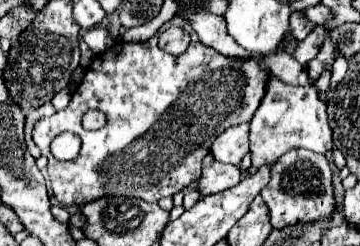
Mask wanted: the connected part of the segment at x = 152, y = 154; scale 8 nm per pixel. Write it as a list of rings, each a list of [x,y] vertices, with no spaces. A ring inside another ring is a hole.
[[[175,16],[175,18],[169,20],[169,22],[165,22],[165,24],[161,26],[161,30],[159,30],[153,38],[149,38],[147,42],[119,42],[119,44],[115,44],[111,50],[107,50],[107,52],[95,56],[95,60],[91,62],[91,66],[87,68],[87,72],[85,72],[85,76],[83,76],[83,82],[81,82],[81,84],[77,86],[77,90],[73,92],[73,98],[71,98],[69,106],[67,106],[65,110],[61,110],[61,112],[53,114],[51,118],[43,118],[43,120],[39,120],[39,122],[35,124],[33,140],[35,140],[35,144],[41,148],[41,154],[49,158],[47,170],[49,170],[49,176],[51,176],[53,198],[55,198],[57,204],[63,206],[63,208],[79,208],[79,206],[89,204],[89,202],[93,202],[93,200],[97,200],[97,198],[103,198],[103,196],[129,196],[129,198],[133,196],[133,198],[141,198],[141,200],[145,200],[145,202],[159,202],[159,200],[165,198],[165,196],[173,196],[173,194],[177,194],[177,192],[189,188],[191,184],[195,184],[195,182],[201,178],[201,160],[209,154],[209,146],[213,144],[213,138],[217,138],[217,134],[219,134],[221,130],[225,130],[225,128],[229,128],[229,126],[237,126],[237,124],[249,122],[249,120],[253,118],[253,114],[255,114],[255,110],[257,110],[257,106],[259,106],[259,102],[261,102],[261,98],[263,98],[263,94],[265,94],[267,78],[269,78],[269,74],[267,74],[265,70],[259,68],[257,58],[251,58],[251,60],[247,60],[247,62],[239,62],[239,60],[233,60],[233,58],[223,58],[223,56],[221,56],[219,52],[215,52],[213,48],[203,46],[203,44],[199,42],[195,30],[189,26],[189,22],[183,20],[183,18],[179,18],[179,16]],[[169,26],[181,26],[181,28],[187,30],[189,36],[191,36],[189,50],[187,50],[185,54],[181,54],[181,56],[167,54],[167,52],[163,52],[163,50],[157,46],[159,34],[165,32]],[[89,108],[93,108],[93,110],[103,110],[103,112],[107,114],[107,126],[105,126],[105,128],[95,130],[95,132],[89,132],[89,130],[85,130],[85,128],[81,126],[81,118],[83,118],[83,114],[85,114]],[[65,130],[79,134],[83,146],[81,146],[81,154],[79,154],[75,160],[59,162],[59,160],[55,160],[55,158],[51,156],[49,144],[51,144],[51,140],[53,140],[57,134],[61,134],[61,132],[65,132]]]

